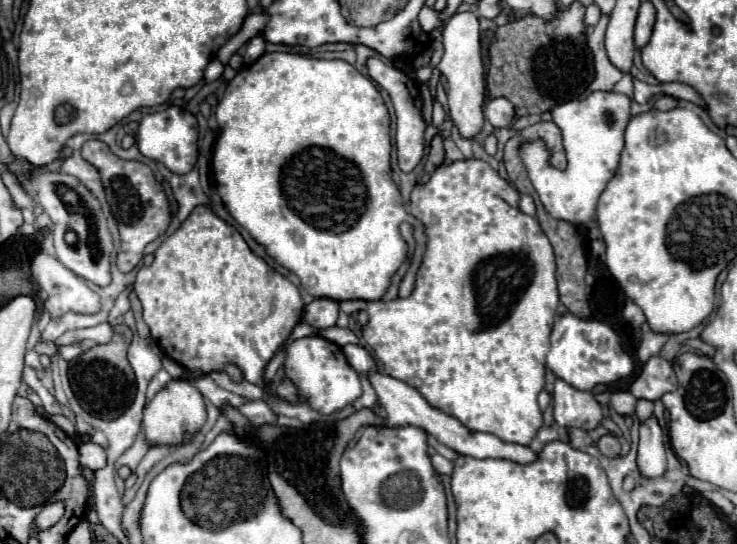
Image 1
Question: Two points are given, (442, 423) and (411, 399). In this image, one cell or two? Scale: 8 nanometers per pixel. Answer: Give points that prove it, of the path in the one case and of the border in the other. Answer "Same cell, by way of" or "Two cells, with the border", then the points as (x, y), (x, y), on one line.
Same cell, by way of (433, 425)

